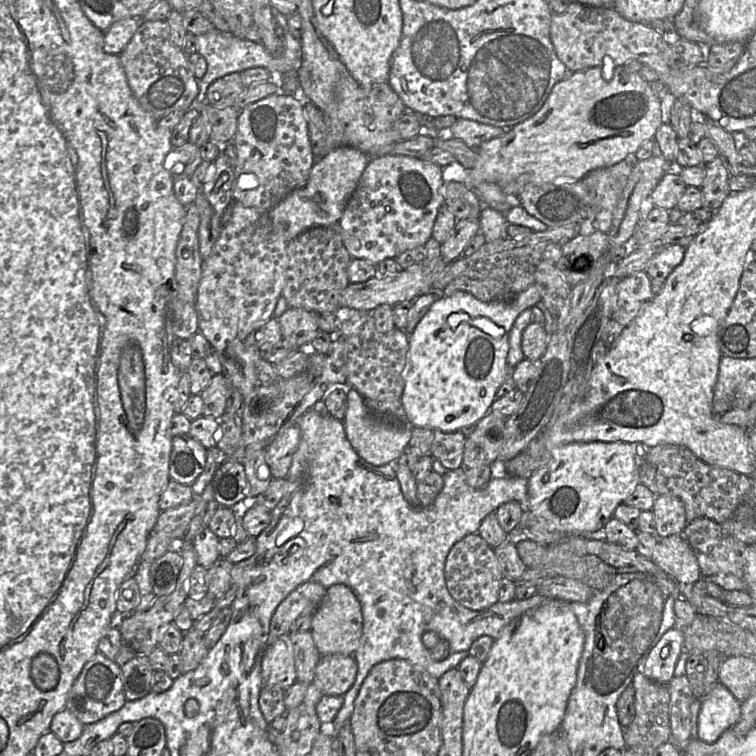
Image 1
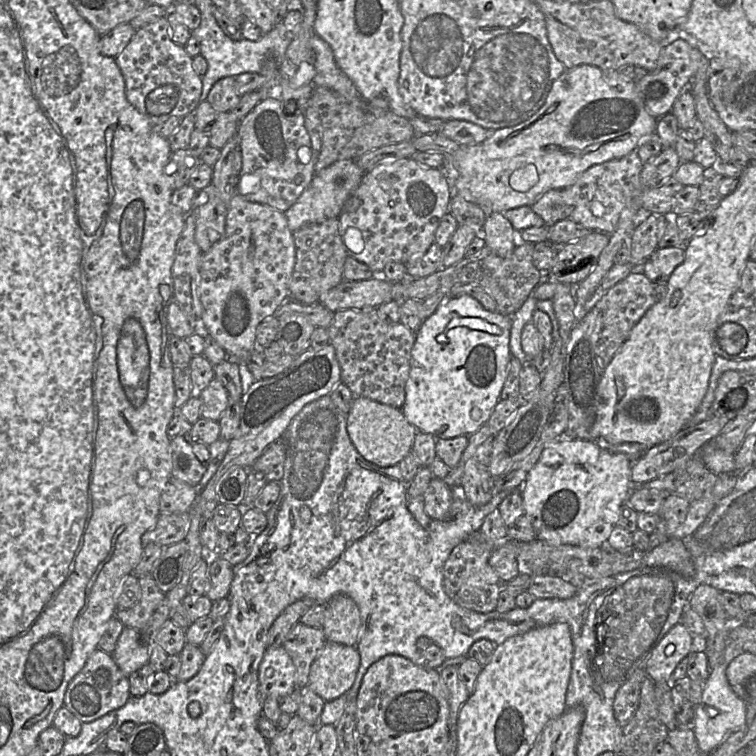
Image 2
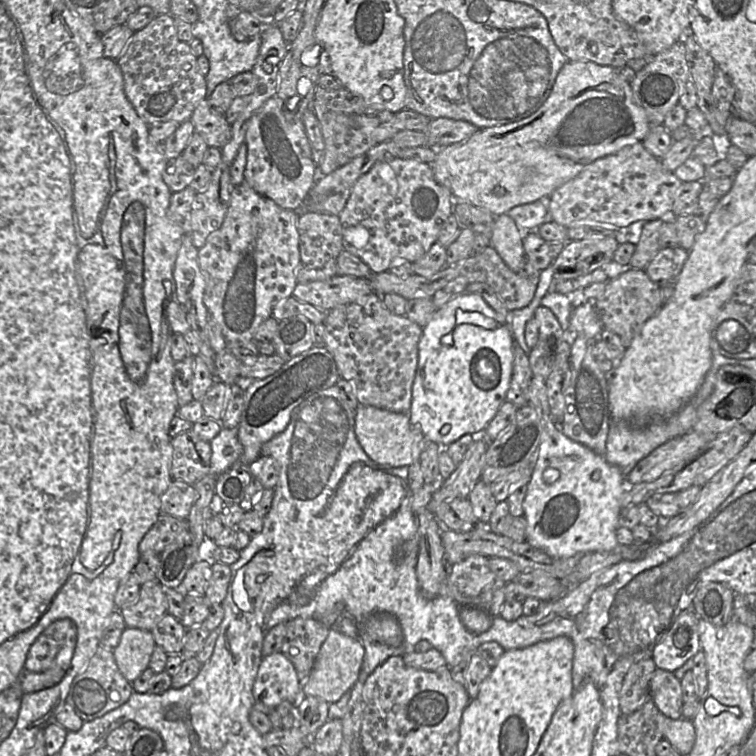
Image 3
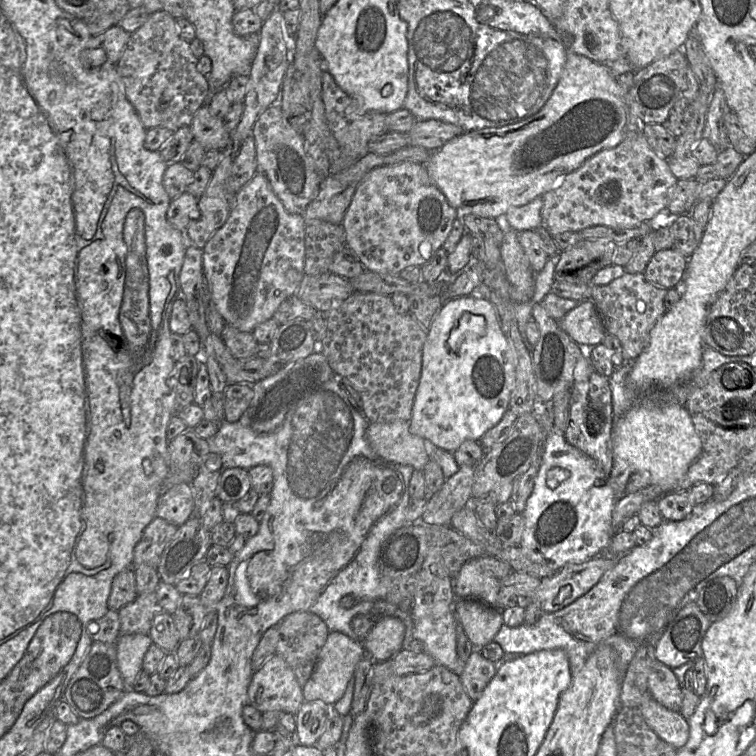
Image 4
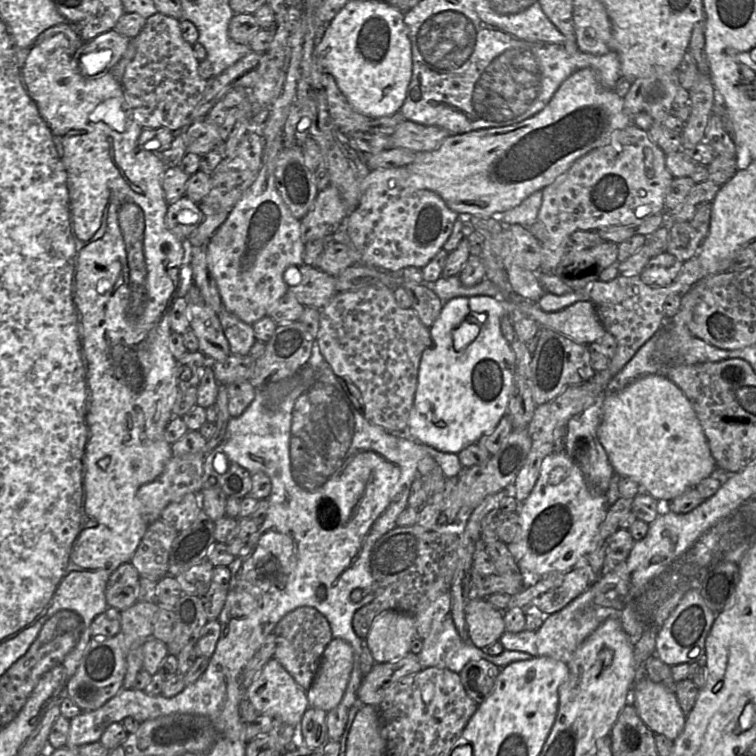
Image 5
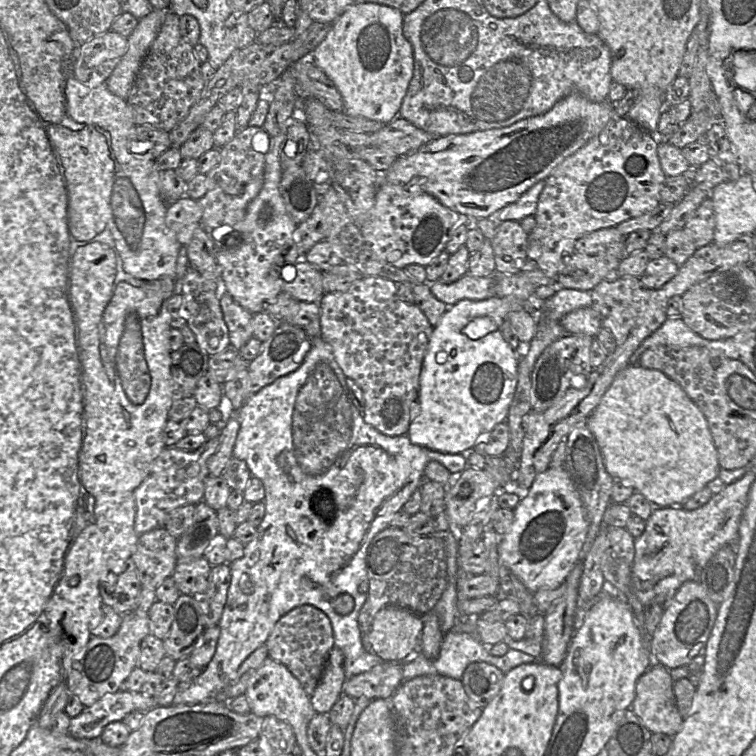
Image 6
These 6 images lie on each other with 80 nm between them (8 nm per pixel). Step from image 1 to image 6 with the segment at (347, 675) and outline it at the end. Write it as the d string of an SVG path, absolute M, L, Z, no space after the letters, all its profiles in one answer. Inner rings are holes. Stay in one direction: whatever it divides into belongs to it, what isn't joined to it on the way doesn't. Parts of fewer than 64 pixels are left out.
M334 646L329 652L321 679L310 696L312 709L316 713L328 715L343 694L342 687L345 680L344 655Z

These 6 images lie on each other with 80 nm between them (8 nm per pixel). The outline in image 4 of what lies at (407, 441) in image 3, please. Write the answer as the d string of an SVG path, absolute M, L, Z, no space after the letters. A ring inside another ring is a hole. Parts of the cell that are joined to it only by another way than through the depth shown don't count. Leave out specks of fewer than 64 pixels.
M409 422L369 423L366 438L373 451L388 462L422 471L431 458L429 446L433 444L412 434Z

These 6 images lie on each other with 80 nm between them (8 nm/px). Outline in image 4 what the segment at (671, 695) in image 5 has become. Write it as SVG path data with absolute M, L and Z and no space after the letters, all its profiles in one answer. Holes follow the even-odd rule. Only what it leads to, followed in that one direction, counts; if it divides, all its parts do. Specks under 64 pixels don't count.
M651 694L641 703L639 709L646 723L675 748L682 748L689 738L689 723L680 711L673 711L657 702Z

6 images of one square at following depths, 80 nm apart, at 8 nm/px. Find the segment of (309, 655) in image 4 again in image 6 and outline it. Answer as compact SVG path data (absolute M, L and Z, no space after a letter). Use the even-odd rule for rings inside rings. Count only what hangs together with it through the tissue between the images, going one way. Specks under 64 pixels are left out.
M314 606L295 607L276 622L265 645L268 656L287 667L310 697L321 679L329 652L334 647L331 622L324 612Z

